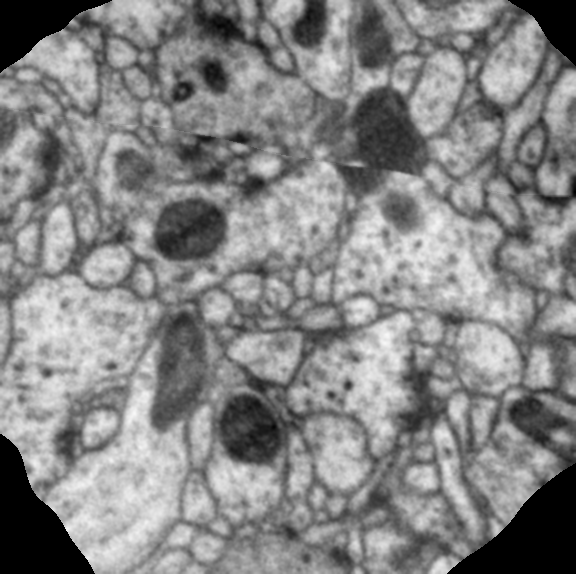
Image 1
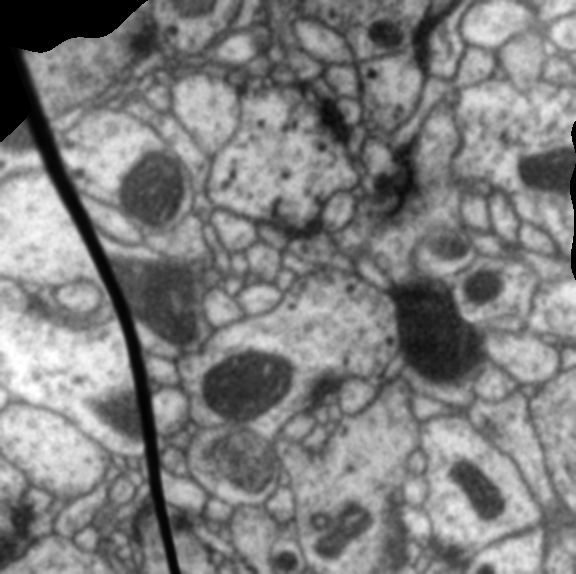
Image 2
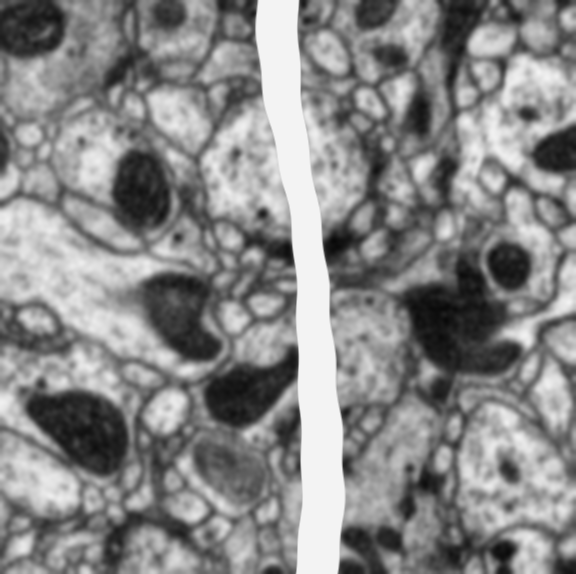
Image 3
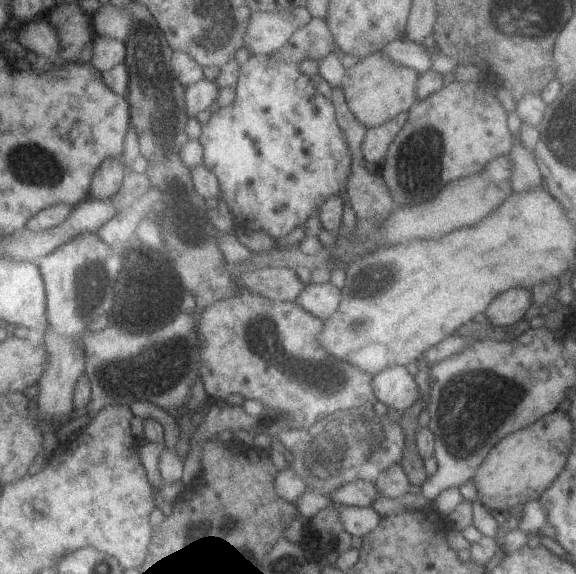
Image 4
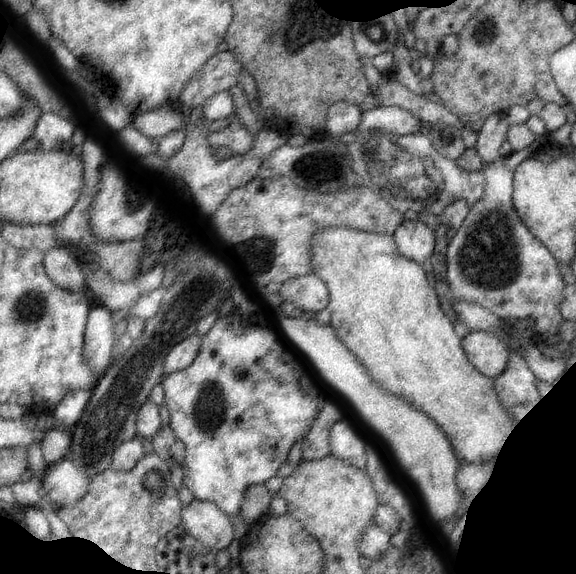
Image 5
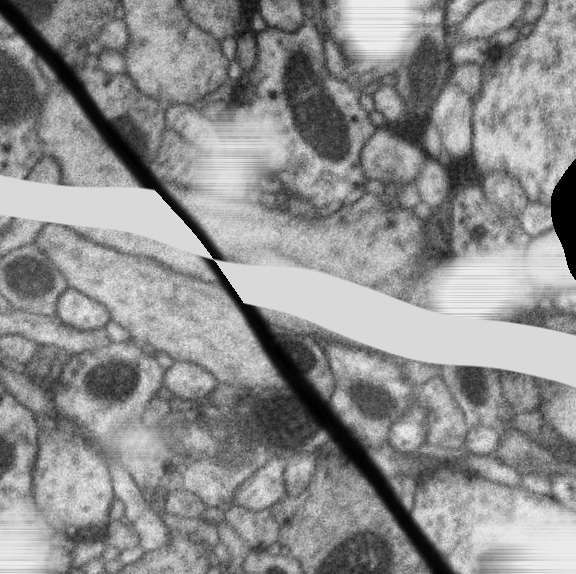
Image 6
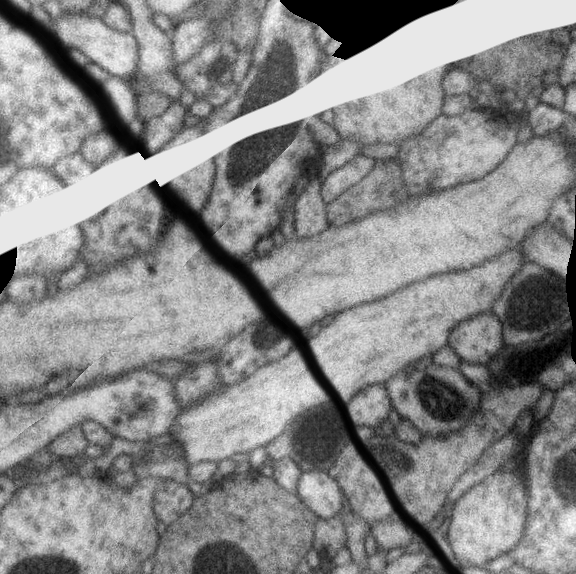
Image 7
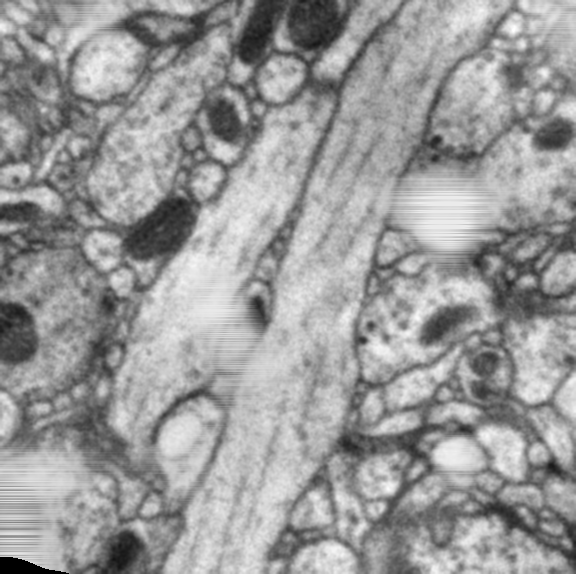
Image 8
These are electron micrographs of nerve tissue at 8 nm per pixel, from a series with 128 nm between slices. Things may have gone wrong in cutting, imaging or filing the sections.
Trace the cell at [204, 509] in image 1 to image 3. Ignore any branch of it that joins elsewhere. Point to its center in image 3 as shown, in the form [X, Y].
[40, 181]

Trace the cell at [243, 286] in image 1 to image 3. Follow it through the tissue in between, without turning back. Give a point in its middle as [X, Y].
[269, 304]

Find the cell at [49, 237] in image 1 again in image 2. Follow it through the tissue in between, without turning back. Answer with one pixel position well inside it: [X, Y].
[184, 492]

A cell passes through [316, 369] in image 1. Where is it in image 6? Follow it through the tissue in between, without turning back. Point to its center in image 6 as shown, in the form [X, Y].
[298, 122]

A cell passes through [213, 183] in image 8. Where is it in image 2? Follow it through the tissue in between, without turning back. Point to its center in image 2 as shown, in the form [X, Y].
[164, 413]

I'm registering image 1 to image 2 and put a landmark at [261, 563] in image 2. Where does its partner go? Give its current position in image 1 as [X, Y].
[108, 97]

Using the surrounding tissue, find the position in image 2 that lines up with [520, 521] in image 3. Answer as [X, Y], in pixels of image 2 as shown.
[493, 540]

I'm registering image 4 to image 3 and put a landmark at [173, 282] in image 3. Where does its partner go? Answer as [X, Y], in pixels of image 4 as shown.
[385, 265]

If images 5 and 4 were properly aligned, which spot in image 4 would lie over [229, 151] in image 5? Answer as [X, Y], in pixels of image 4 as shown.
[203, 423]

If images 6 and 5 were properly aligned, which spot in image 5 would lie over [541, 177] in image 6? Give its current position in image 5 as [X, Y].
[30, 284]

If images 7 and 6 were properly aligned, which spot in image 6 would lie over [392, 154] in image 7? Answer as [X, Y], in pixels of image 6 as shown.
[159, 109]

